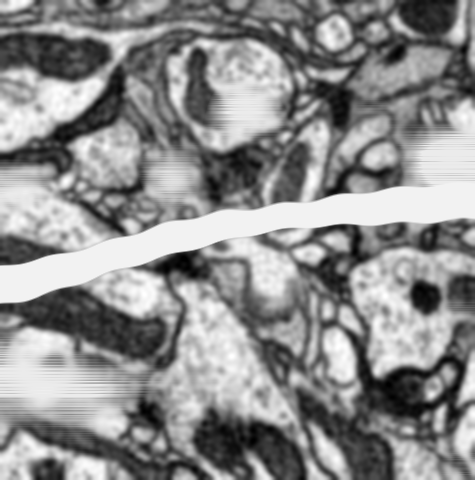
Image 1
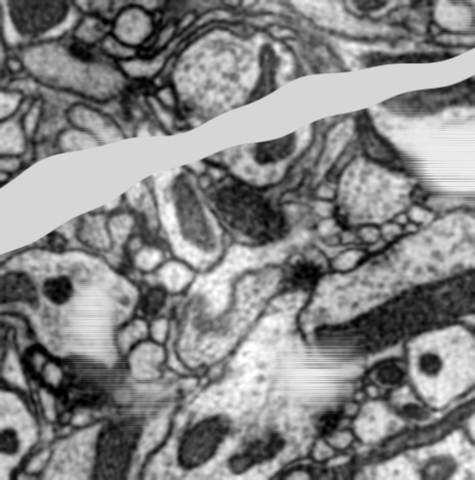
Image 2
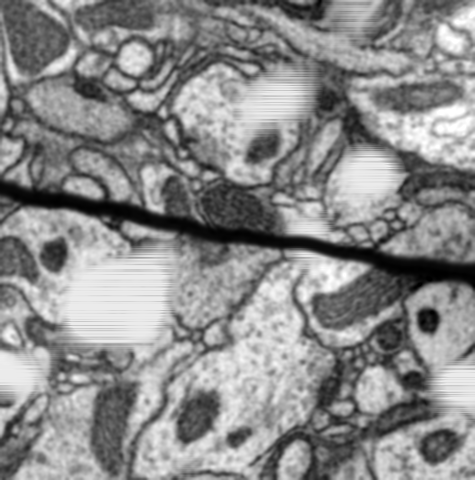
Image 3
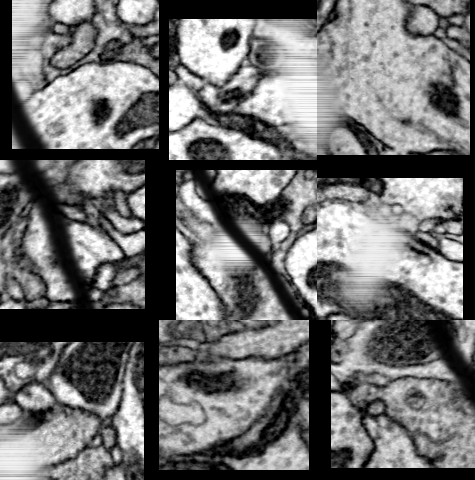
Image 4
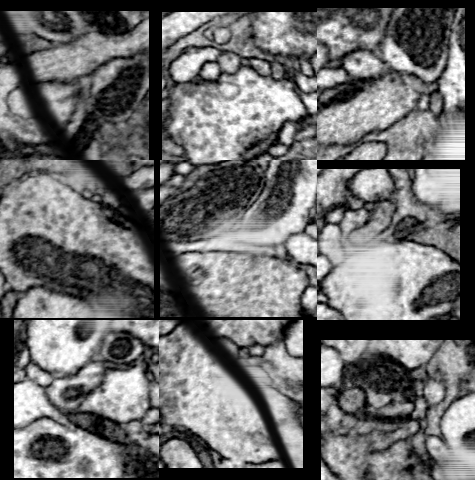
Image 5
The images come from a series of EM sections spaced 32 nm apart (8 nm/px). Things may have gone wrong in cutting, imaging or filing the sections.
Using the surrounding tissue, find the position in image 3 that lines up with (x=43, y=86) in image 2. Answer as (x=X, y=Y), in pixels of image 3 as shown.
(x=46, y=128)

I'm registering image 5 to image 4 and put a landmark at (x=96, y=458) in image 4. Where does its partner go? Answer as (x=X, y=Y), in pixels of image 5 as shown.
(x=423, y=121)

